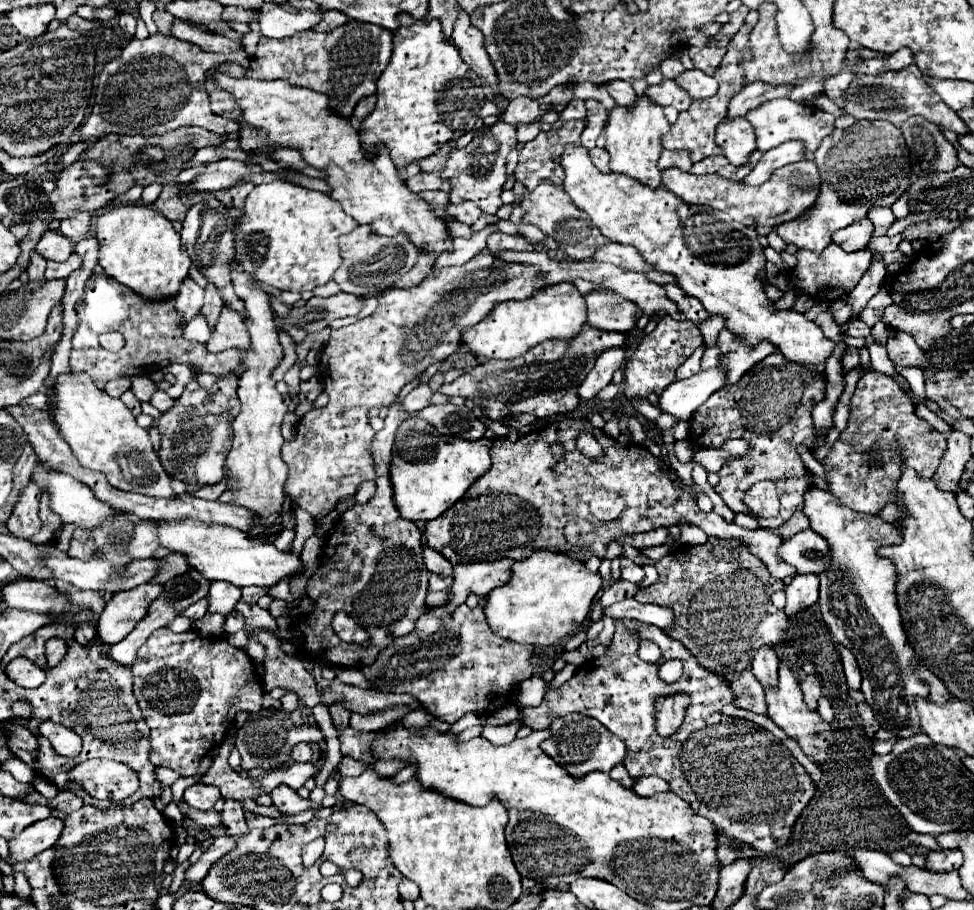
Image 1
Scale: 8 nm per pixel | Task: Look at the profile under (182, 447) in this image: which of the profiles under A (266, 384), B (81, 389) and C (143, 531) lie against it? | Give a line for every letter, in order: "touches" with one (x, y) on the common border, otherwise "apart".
A: touches (234, 419)
B: touches (162, 466)
C: apart

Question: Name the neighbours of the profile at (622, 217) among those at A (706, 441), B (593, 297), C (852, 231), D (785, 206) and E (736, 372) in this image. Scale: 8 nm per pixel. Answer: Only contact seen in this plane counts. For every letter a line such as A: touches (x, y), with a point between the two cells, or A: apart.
A: touches (799, 363)
B: apart
C: apart
D: touches (710, 207)
E: touches (744, 343)

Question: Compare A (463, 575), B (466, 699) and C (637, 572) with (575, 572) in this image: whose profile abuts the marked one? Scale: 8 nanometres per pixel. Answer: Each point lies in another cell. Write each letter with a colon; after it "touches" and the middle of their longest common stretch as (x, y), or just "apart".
A: touches (503, 583)
B: touches (501, 635)
C: apart

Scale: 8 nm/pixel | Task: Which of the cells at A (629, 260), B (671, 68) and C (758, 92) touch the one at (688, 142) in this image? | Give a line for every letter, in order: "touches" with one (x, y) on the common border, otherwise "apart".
A: apart
B: apart
C: touches (732, 98)

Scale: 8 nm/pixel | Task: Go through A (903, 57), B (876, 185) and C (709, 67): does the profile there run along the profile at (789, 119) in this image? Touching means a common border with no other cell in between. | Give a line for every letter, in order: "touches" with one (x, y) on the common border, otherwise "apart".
A: apart
B: touches (820, 144)
C: apart

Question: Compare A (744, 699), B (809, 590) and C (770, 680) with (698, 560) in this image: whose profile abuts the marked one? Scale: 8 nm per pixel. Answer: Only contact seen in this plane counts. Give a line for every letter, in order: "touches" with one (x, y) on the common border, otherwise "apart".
A: touches (737, 672)
B: touches (786, 615)
C: touches (759, 649)

